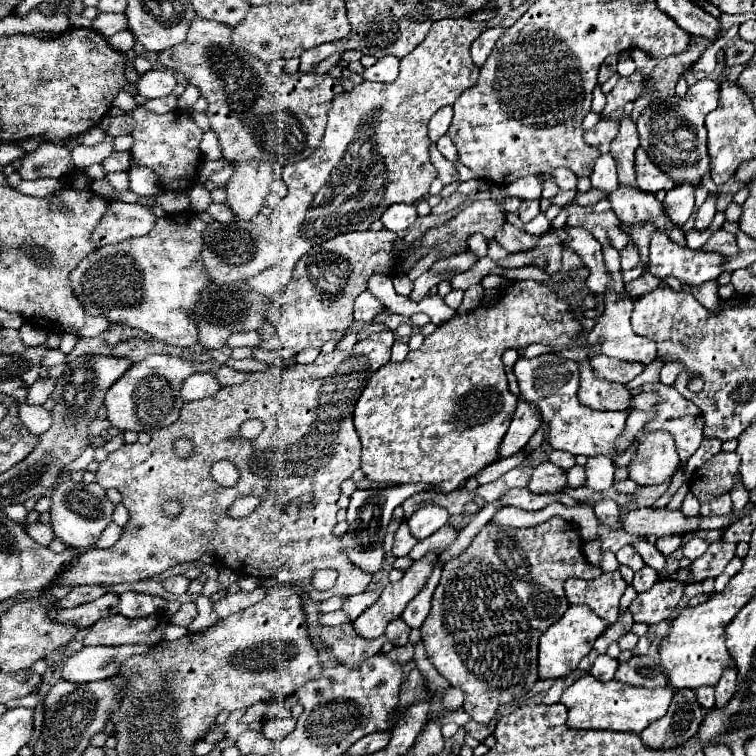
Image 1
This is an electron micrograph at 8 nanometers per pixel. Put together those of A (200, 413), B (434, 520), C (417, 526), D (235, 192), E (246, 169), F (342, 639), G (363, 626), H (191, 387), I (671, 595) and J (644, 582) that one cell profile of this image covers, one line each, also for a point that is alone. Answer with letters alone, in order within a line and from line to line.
A
B C
D E
F
G
H
I
J

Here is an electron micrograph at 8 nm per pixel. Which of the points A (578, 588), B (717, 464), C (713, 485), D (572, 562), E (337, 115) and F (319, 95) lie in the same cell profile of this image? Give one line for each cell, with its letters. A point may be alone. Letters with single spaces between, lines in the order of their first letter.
A
B C
D
E
F

